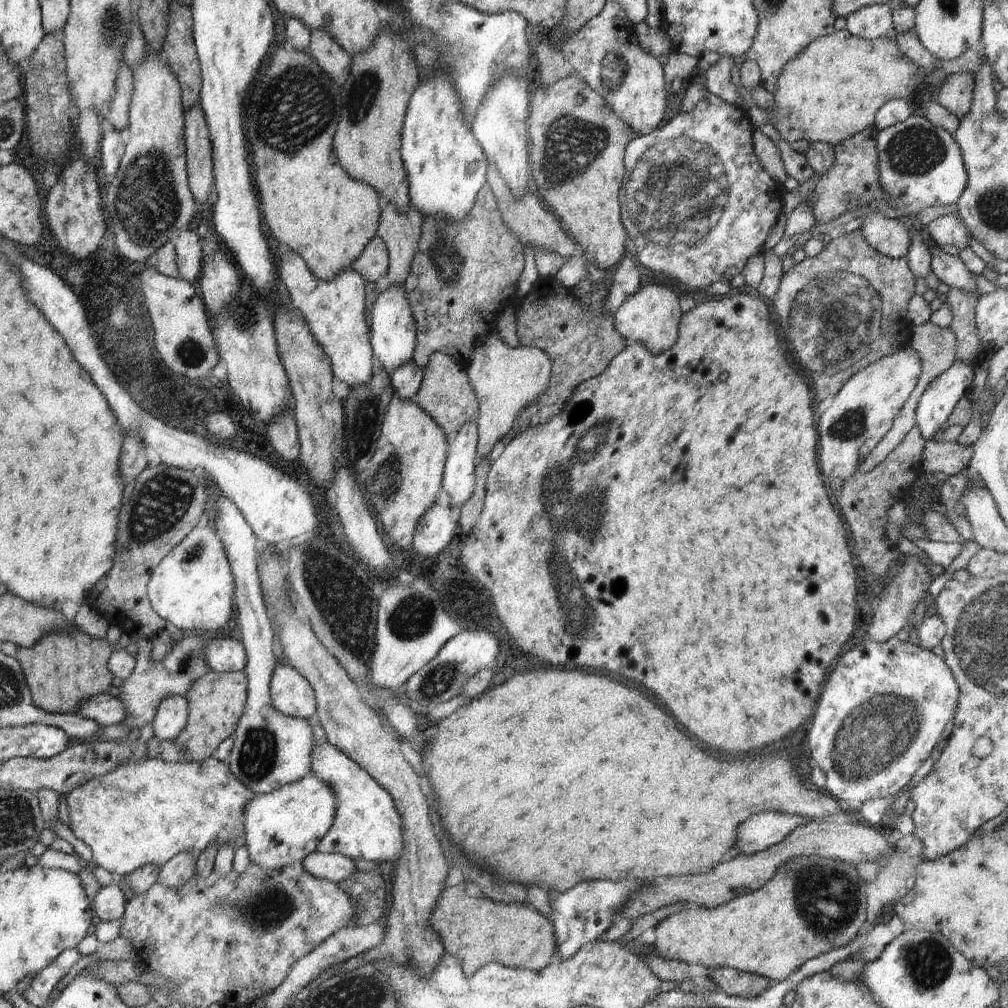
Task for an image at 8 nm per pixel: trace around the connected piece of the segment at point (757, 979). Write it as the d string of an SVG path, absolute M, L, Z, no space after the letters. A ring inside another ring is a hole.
M715 968L708 969L708 975L720 991L724 991L730 996L739 996L744 998L756 998L764 994L765 990L772 982L759 974L752 974L746 971L733 968Z

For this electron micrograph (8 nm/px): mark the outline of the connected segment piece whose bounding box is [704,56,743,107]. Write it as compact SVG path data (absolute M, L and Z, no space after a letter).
M721 56L712 68L705 71L704 78L707 80L705 88L718 98L722 98L724 102L739 107L742 106L743 101L741 92L738 91L738 86L730 80L733 64L733 58Z

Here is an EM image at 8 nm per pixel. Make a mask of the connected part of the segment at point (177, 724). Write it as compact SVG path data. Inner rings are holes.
M170 696L160 702L151 722L154 737L158 740L174 741L188 724L187 699L182 696Z

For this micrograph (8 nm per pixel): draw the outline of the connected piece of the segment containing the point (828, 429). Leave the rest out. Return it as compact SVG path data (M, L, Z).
M906 346L859 370L849 378L818 420L818 460L824 478L848 480L890 430L902 406L917 385L921 362L916 351Z

